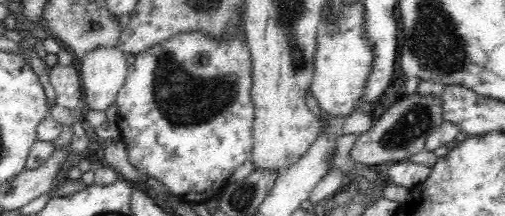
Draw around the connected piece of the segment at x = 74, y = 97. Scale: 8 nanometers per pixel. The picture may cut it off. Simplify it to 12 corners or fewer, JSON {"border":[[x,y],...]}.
{"border":[[55,64],[49,82],[60,107],[76,109],[82,95],[80,75]]}

